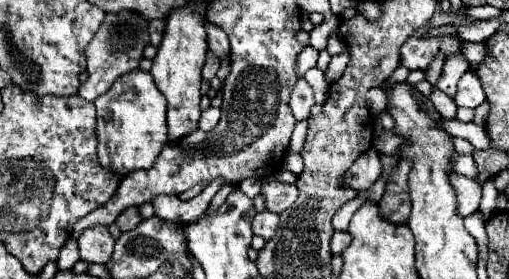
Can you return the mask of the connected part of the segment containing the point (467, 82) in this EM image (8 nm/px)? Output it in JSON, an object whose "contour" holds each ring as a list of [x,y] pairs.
{"contour":[[[467,69],[465,75],[461,77],[457,85],[457,95],[455,95],[455,103],[461,107],[471,107],[475,109],[477,105],[481,105],[485,101],[485,93],[483,87],[479,83],[479,77],[475,75],[475,71]]]}

